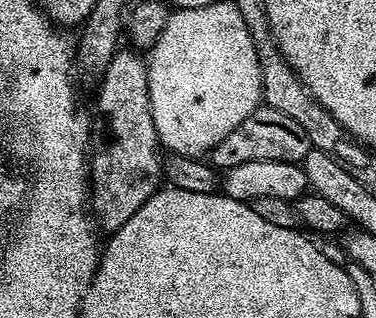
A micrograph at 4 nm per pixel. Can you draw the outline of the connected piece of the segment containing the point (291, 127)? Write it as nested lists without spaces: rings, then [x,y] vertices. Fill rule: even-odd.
[[[260,106],[226,135],[221,142],[214,142],[214,149],[208,153],[209,163],[215,169],[225,170],[232,166],[240,166],[240,162],[292,162],[299,163],[311,150],[308,134],[303,128],[288,118],[288,114],[280,114],[280,110]]]

